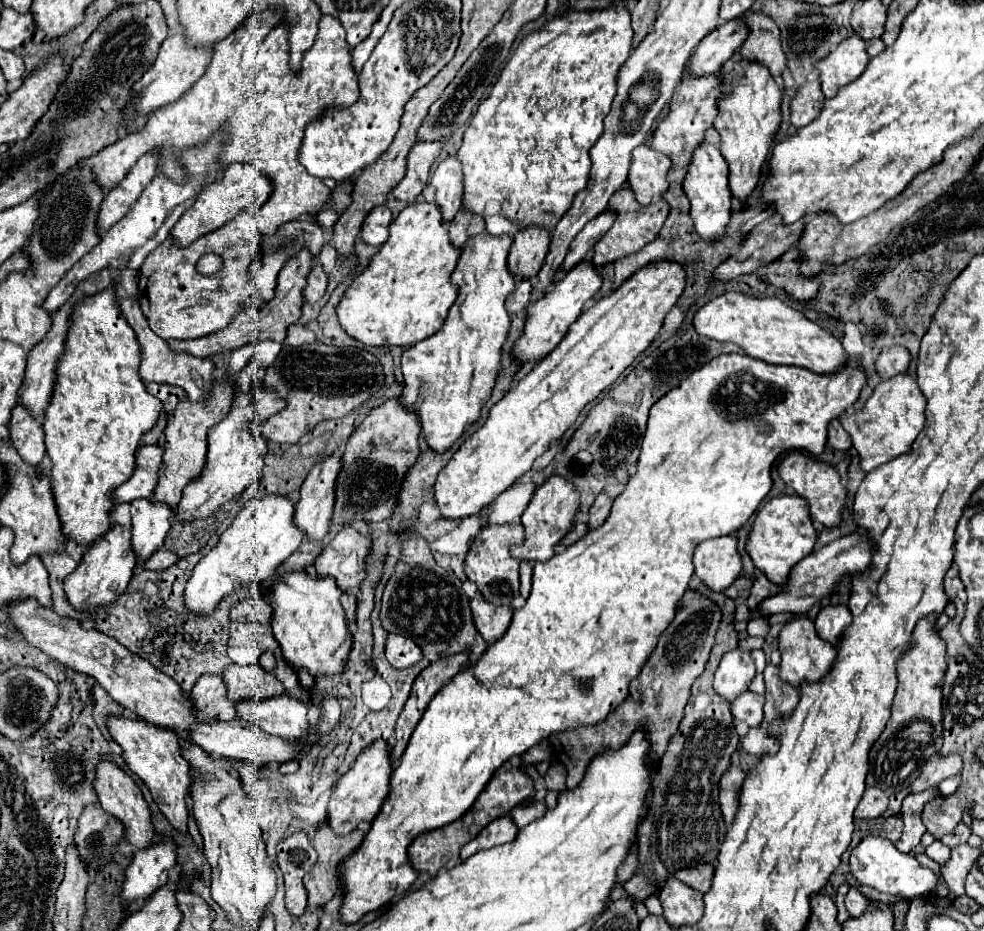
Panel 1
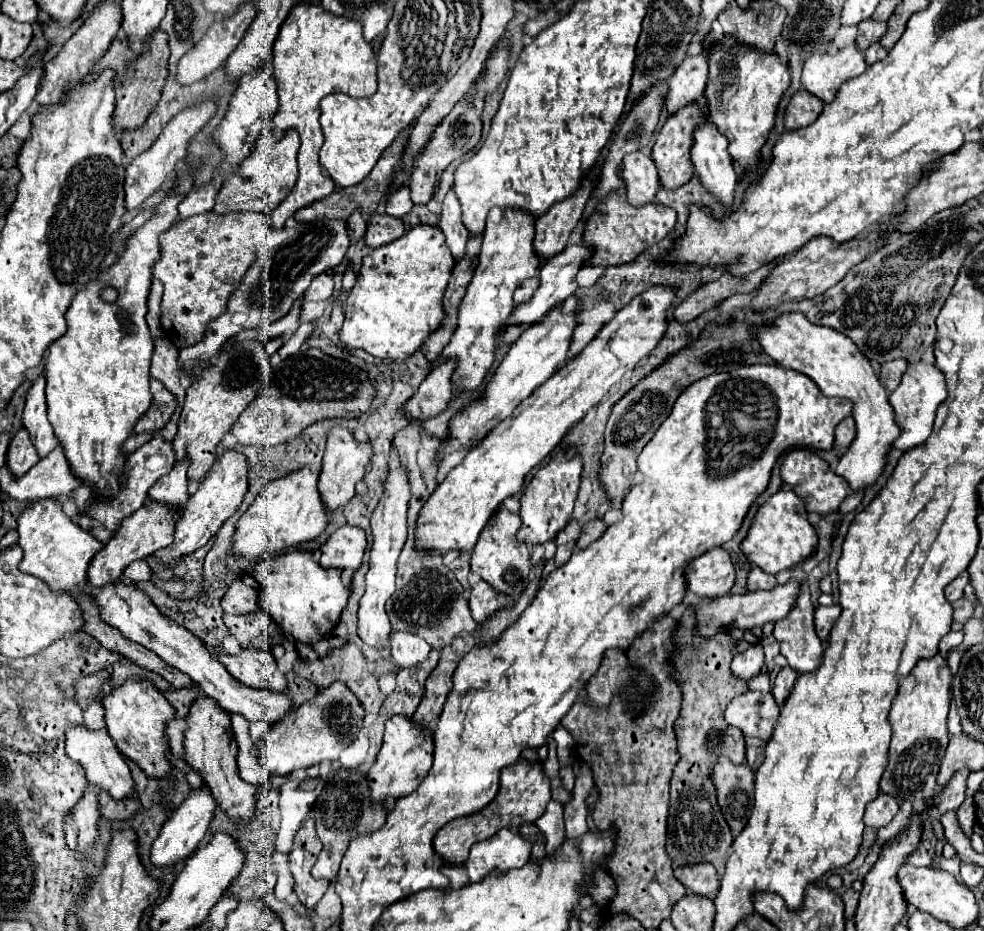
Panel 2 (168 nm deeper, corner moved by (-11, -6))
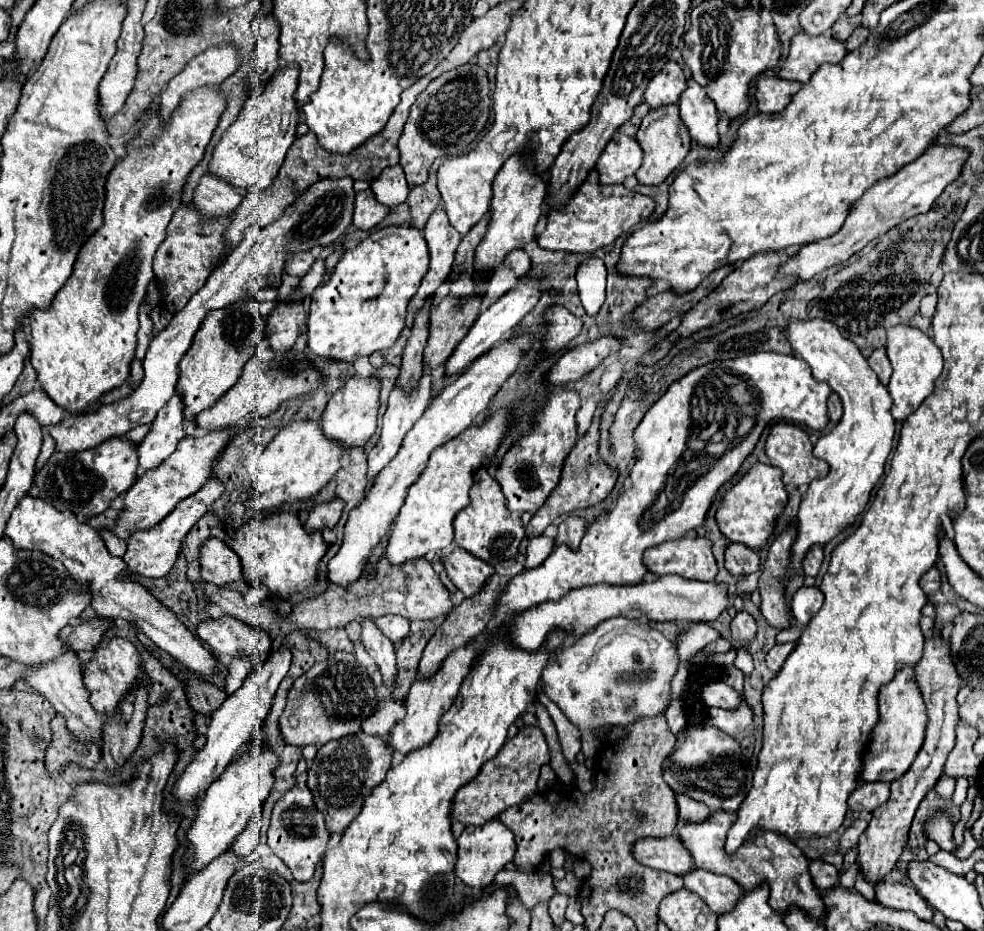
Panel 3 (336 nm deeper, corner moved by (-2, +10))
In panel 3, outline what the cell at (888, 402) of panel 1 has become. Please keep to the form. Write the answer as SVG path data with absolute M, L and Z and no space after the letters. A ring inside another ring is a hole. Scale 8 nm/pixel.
M907 324L889 328L887 356L893 366L893 374L887 384L887 390L893 398L891 414L897 422L903 422L909 414L913 414L923 404L923 400L927 396L931 396L935 392L935 382L943 374L943 358L941 358L939 348L935 346L935 342L929 336L925 336L921 330L907 326Z

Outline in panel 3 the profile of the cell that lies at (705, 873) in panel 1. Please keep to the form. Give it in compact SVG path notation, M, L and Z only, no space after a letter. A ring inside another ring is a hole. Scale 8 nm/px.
M673 832L667 838L643 838L633 846L633 856L641 860L641 864L665 870L673 874L689 874L695 870L693 858L689 856L689 850L681 844L681 836Z

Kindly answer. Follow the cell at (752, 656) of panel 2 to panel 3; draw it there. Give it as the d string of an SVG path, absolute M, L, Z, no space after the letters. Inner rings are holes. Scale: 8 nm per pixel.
M745 610L737 612L737 616L731 620L731 636L735 642L753 642L755 640L755 620Z

